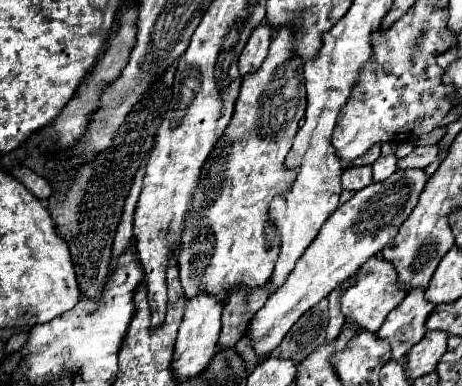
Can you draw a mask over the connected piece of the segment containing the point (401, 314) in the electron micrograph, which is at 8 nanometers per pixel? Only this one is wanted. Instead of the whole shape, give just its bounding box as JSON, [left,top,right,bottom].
[380,287,434,359]

